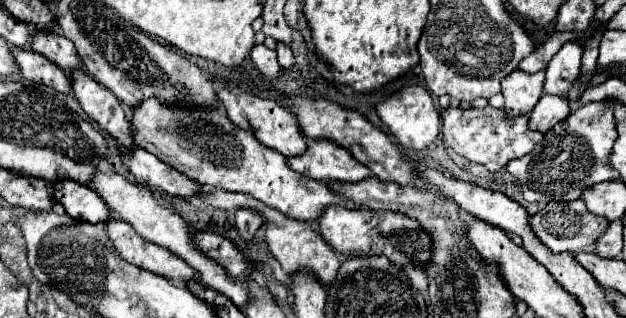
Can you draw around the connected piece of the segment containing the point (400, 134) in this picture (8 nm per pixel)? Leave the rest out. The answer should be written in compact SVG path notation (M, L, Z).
M406 85L400 91L390 93L388 97L384 97L384 101L380 101L376 105L376 113L390 127L390 131L398 137L400 145L406 147L406 149L422 151L438 137L440 113L436 111L434 101L428 95L428 91L420 85Z

